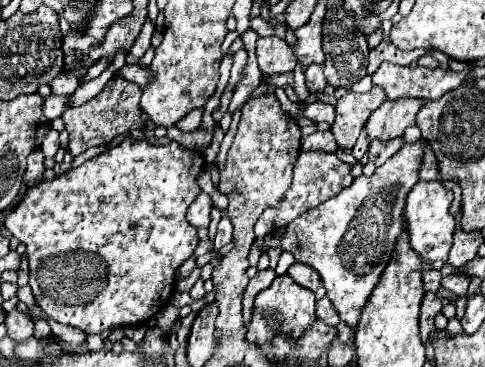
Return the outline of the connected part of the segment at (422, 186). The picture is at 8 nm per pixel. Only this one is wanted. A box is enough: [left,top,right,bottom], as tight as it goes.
[404,181,456,263]

